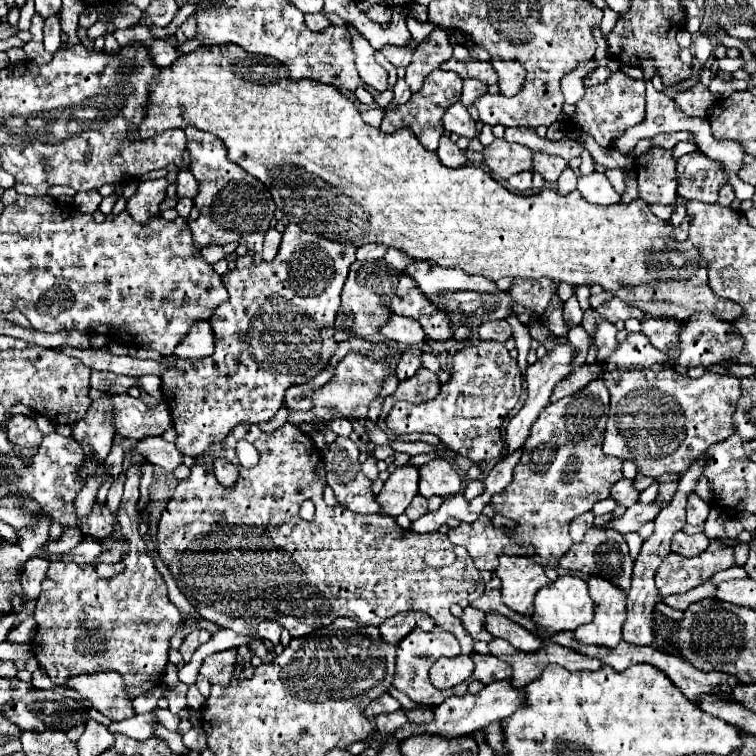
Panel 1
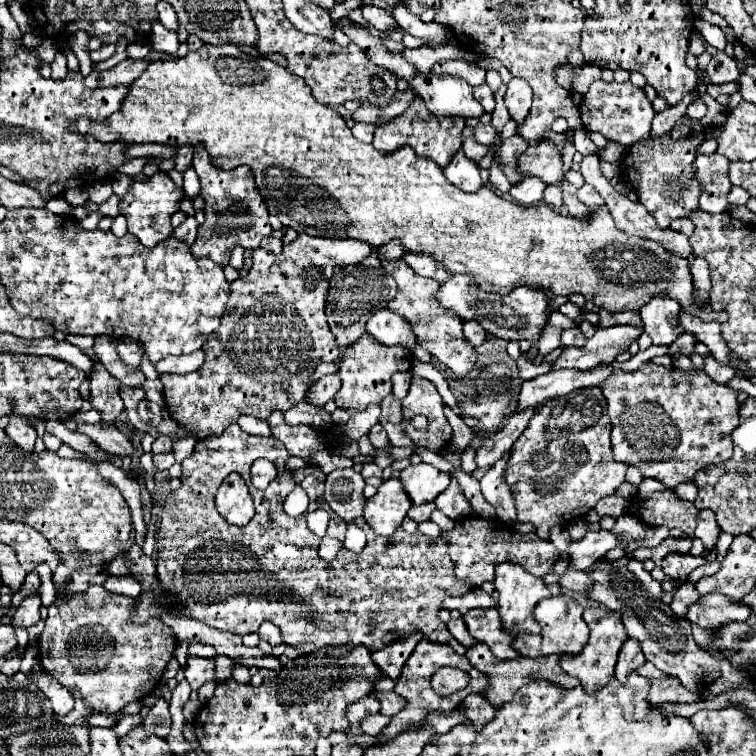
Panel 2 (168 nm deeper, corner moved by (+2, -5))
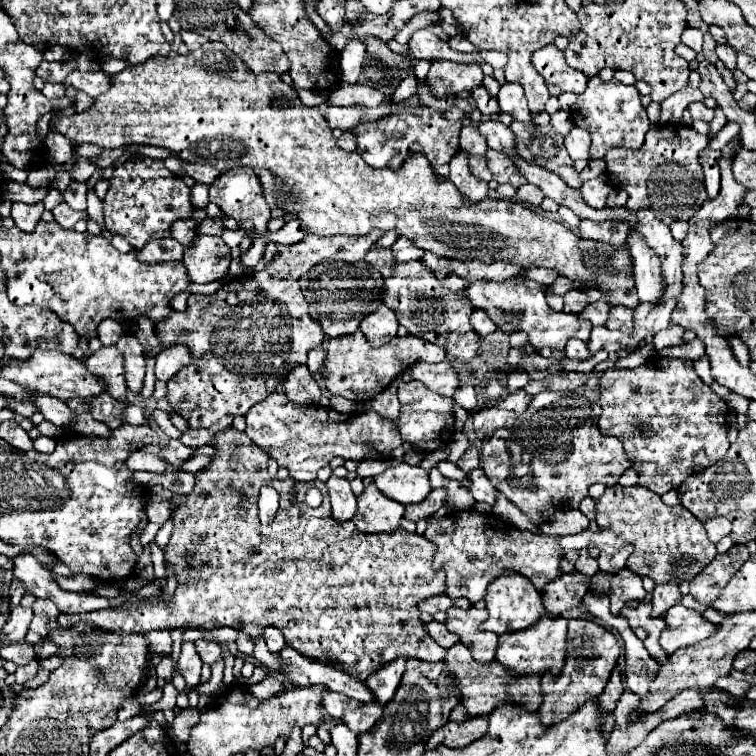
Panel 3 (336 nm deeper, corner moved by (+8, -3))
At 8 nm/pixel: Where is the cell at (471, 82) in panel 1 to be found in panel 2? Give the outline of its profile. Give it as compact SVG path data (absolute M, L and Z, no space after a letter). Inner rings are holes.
M487 85L475 87L475 89L473 89L473 95L475 95L475 99L485 107L485 111L493 113L493 109L495 109L495 99L493 99L493 93L491 93L491 89L489 89Z

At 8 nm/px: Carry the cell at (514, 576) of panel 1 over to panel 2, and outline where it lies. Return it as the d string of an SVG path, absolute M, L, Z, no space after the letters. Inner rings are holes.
M505 561L505 563L497 565L493 583L495 583L495 589L499 593L499 613L501 613L503 627L507 627L507 631L511 631L511 633L521 633L521 631L537 633L539 627L537 627L535 617L533 617L533 609L541 599L551 595L547 585L543 583L543 579L527 573L519 563Z

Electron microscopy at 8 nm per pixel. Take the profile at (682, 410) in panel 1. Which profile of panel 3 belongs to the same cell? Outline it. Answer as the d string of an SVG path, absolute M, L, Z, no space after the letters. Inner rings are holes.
M649 359L635 369L607 369L601 377L601 407L601 433L617 437L623 443L623 449L629 453L633 469L639 475L639 483L657 495L677 489L693 473L695 465L715 465L725 457L729 449L729 405L701 381L693 369L693 361L687 359Z

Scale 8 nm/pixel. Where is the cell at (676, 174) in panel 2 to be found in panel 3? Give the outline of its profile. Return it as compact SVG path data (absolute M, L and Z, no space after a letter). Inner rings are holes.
M653 125L647 133L647 139L641 149L609 149L605 155L607 163L607 177L611 185L627 191L629 201L627 207L633 211L651 209L661 213L661 221L671 225L673 221L689 221L695 215L695 209L707 201L705 185L703 185L703 167L699 163L699 151L709 145L709 137L697 133L693 127L687 125Z

